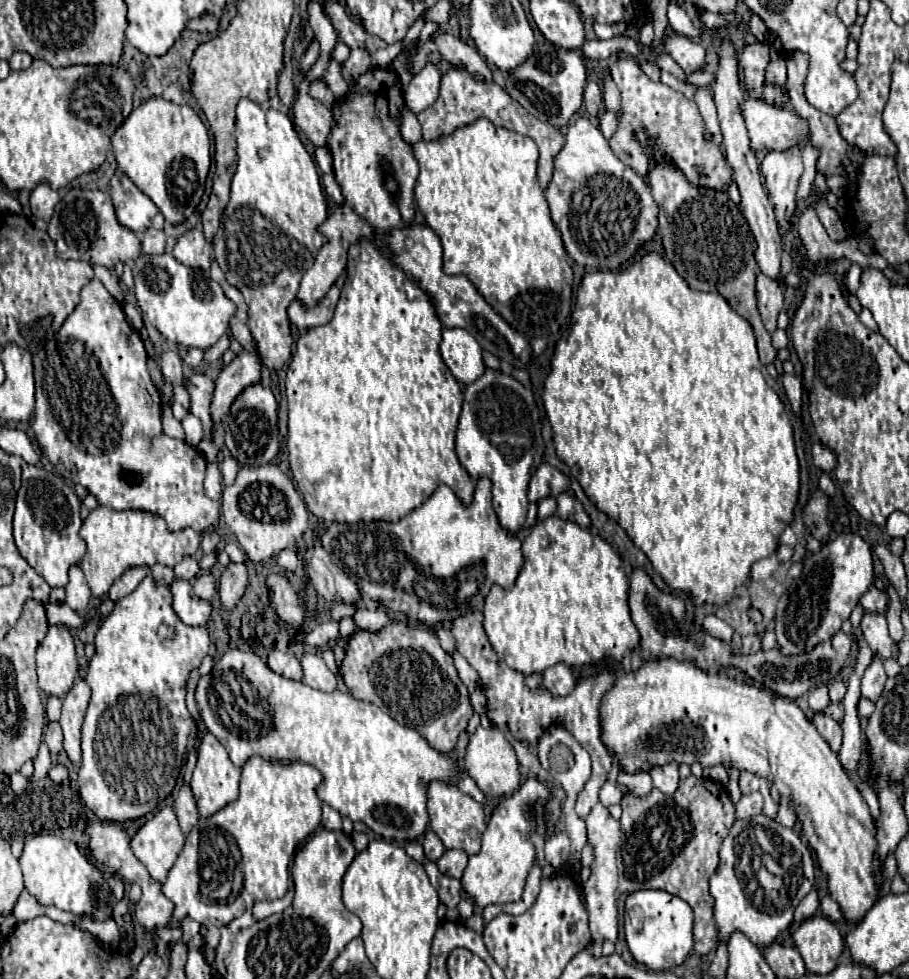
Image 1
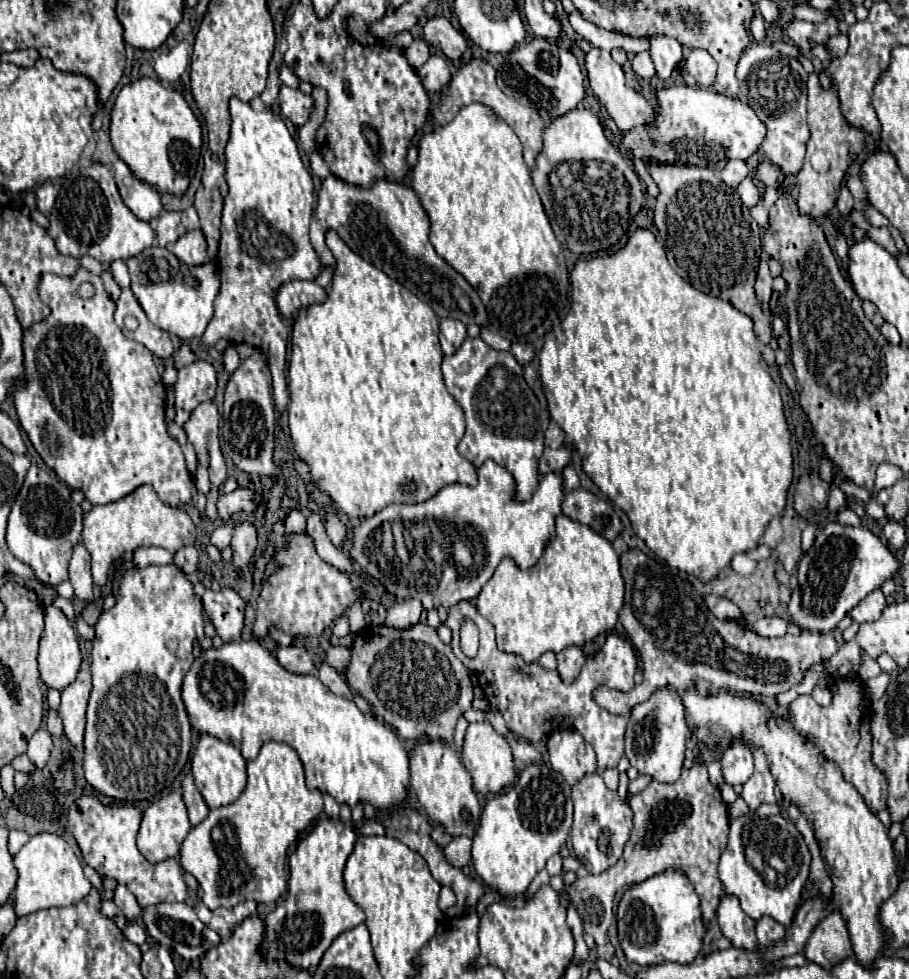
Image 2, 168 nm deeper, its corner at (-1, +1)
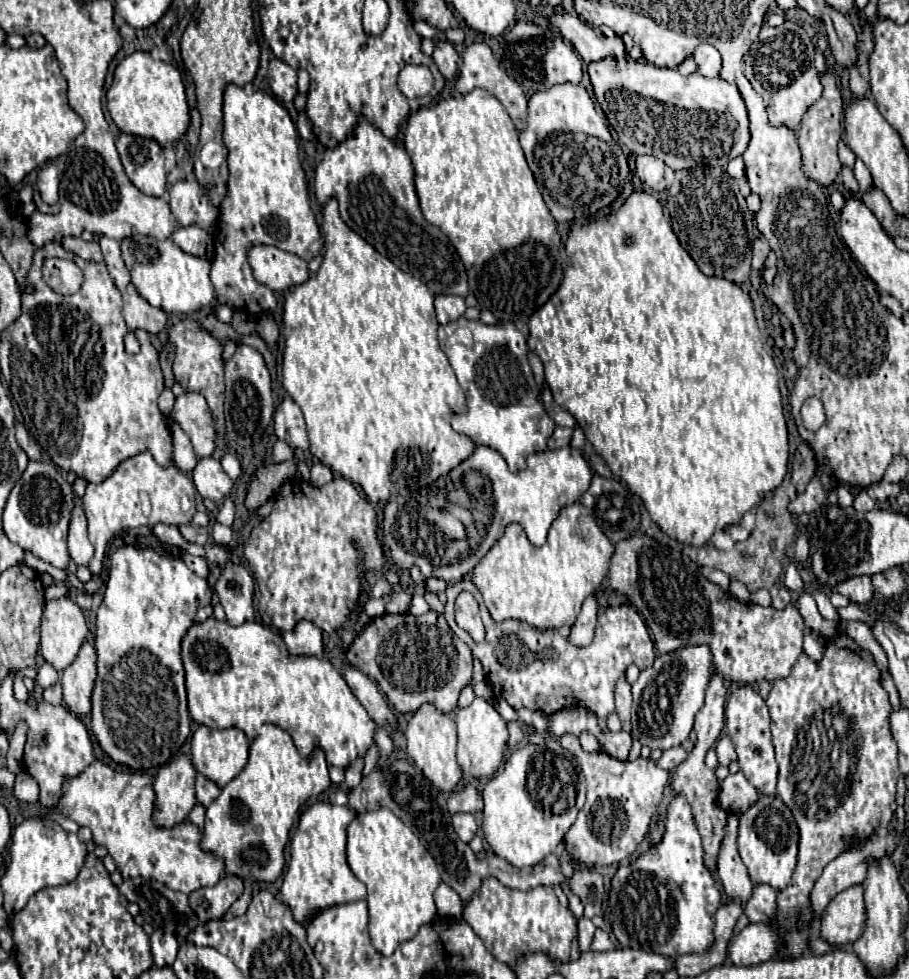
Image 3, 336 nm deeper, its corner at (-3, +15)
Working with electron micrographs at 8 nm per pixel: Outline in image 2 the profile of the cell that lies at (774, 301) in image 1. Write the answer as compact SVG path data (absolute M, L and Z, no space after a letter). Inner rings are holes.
M766 253L760 259L754 291L756 291L756 299L760 301L760 305L768 305L770 303L770 297L772 297L772 275L770 275L770 269L768 269L768 255Z

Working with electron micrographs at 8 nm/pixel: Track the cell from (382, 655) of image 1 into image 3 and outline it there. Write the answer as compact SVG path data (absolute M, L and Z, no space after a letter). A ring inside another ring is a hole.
M428 611L424 615L382 615L374 617L370 625L352 641L346 651L352 667L360 669L378 683L388 703L398 713L412 713L422 703L430 701L442 713L450 713L460 691L472 677L472 651L448 627L442 613Z

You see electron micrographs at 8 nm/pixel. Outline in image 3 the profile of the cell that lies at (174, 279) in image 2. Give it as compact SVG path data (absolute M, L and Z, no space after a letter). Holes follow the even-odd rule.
M134 235L120 241L122 259L130 271L136 291L154 307L164 309L168 315L190 315L214 301L214 287L210 281L210 263L202 257L184 253L172 239L158 241L146 235Z

